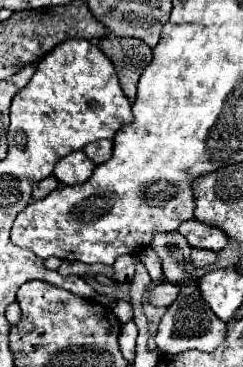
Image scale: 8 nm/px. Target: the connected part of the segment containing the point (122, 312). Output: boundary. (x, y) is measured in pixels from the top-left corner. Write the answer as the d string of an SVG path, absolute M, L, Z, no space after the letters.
M118 301L118 305L114 307L114 315L118 317L120 323L128 323L132 321L132 307L126 301Z

